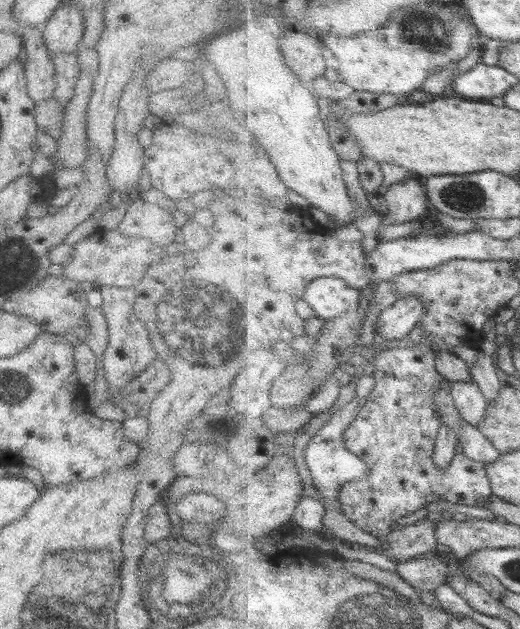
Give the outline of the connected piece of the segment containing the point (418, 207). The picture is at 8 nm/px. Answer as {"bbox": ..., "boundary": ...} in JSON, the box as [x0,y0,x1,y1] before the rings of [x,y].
{"bbox":[381,175,432,226],"boundary":[[[417,175],[384,190],[383,198],[387,201],[390,216],[382,220],[381,226],[412,222],[422,218],[426,210],[432,210],[425,180]]]}

